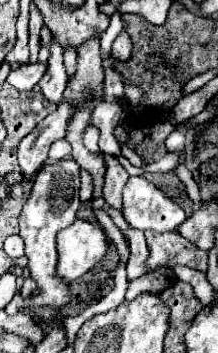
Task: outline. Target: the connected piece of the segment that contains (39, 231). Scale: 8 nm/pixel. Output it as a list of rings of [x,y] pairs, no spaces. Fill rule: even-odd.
[[[64,159],[52,167],[44,167],[36,175],[32,193],[28,201],[24,203],[22,213],[18,217],[20,237],[24,239],[24,255],[28,257],[30,277],[38,285],[38,295],[30,299],[30,305],[36,309],[50,307],[54,311],[60,311],[72,301],[70,283],[58,277],[58,271],[56,271],[56,265],[58,265],[56,233],[60,229],[66,229],[72,221],[76,221],[76,213],[80,207],[78,189],[80,189],[80,165],[74,159]]]

